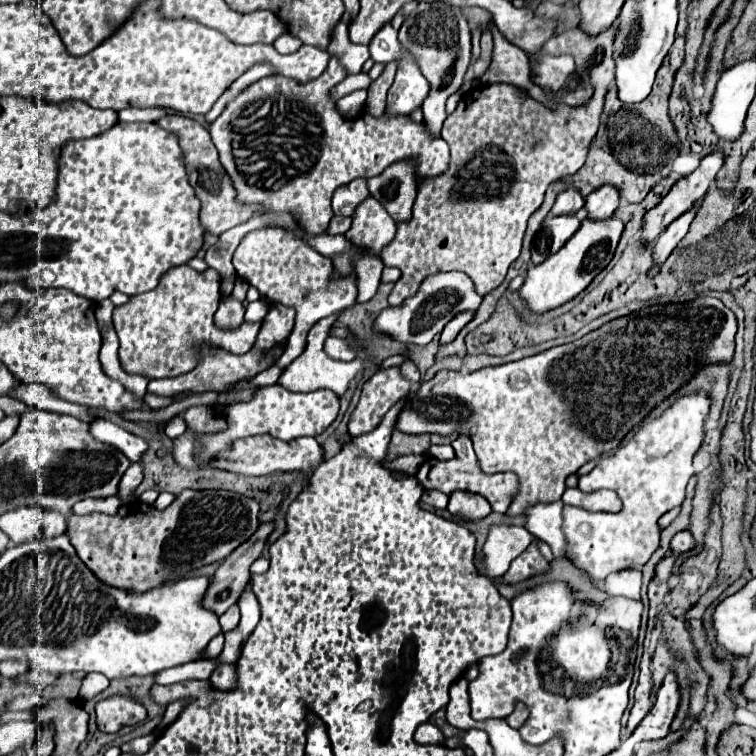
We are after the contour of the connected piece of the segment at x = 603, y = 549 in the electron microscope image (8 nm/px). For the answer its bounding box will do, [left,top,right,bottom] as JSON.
[564,391,712,579]

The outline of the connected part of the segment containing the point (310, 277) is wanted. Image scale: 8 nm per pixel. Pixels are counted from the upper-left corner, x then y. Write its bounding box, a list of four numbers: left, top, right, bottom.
[234,227,358,369]

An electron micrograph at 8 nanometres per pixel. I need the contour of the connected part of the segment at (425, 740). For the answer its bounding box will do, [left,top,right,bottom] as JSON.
[414,723,444,745]

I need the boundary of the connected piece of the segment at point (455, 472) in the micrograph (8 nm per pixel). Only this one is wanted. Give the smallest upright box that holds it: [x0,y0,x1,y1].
[416,435,518,513]

